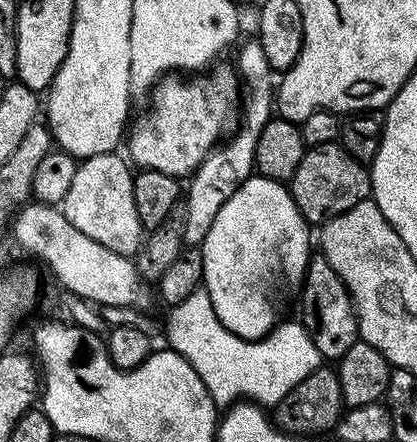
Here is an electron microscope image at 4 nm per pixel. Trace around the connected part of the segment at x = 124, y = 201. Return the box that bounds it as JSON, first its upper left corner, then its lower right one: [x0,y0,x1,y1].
[62,153,142,257]

